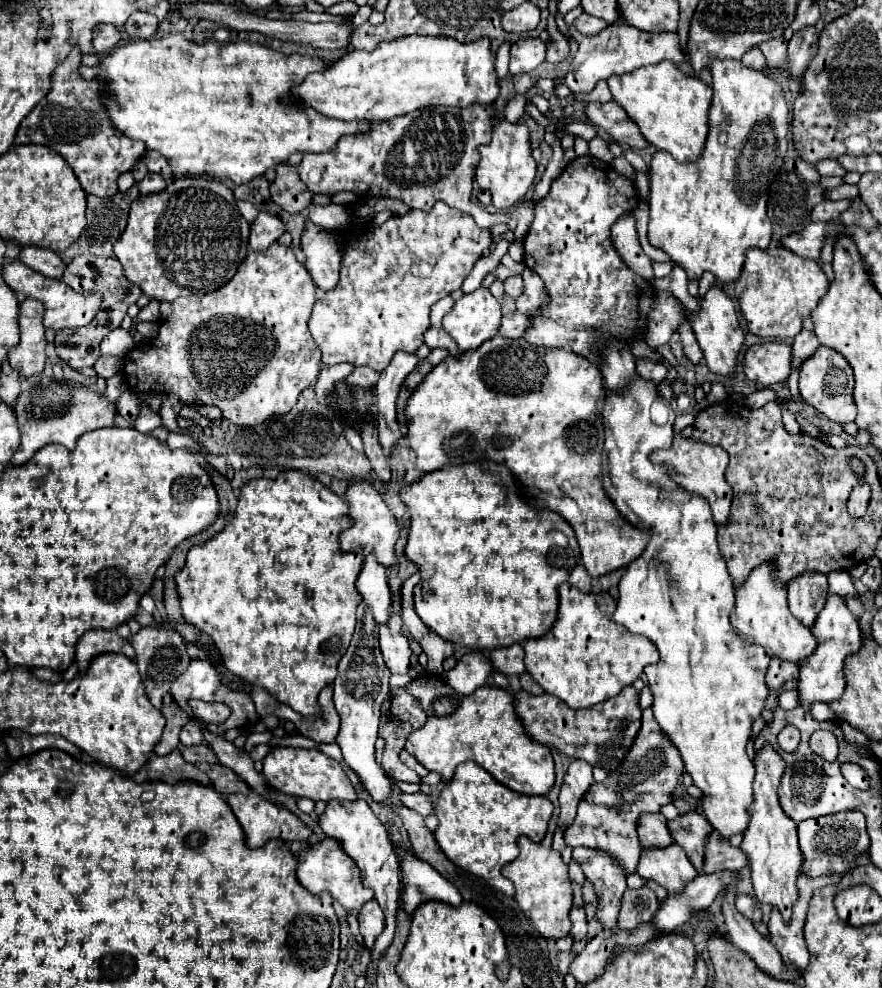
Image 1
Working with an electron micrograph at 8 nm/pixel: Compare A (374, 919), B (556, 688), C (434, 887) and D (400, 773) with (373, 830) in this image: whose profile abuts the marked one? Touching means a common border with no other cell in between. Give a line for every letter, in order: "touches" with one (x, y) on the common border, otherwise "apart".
A: touches (384, 921)
B: apart
C: touches (401, 882)
D: apart

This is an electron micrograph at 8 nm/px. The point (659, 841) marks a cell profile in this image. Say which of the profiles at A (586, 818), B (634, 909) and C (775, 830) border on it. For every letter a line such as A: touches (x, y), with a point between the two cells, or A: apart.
A: touches (637, 823)
B: apart
C: apart

